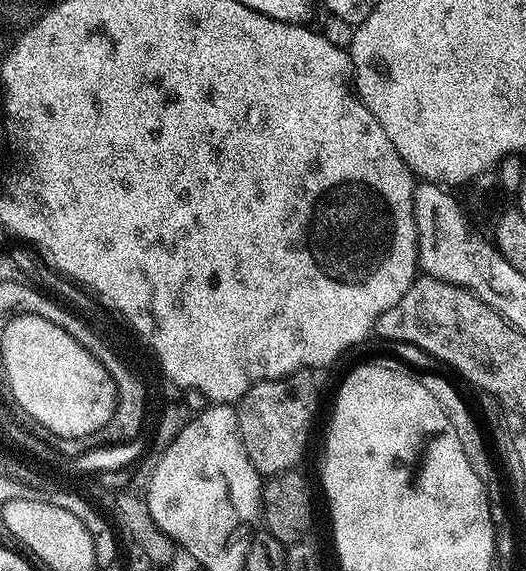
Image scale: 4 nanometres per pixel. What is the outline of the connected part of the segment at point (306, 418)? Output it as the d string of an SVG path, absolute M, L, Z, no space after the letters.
M301 369L282 379L263 379L254 384L238 401L236 416L242 445L246 445L246 453L261 477L281 475L283 471L293 470L308 447L308 430L311 429L312 418L316 415L316 387L308 375L311 374Z

